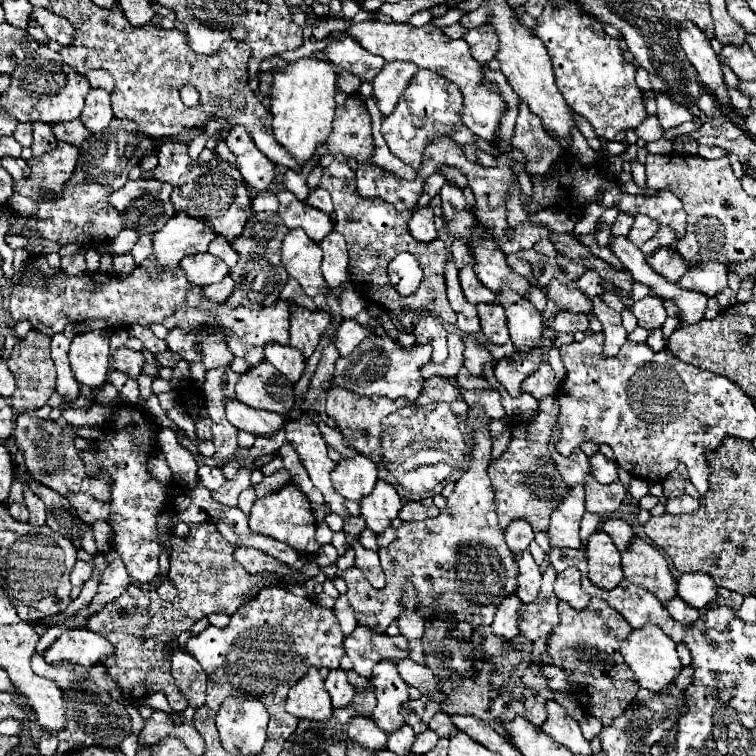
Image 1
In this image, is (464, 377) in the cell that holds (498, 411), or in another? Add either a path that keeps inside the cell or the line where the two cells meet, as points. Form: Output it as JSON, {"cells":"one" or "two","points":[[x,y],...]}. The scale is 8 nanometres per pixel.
{"cells":"two","points":[[457,376],[458,382],[461,384],[461,387],[466,388],[466,390],[475,390],[476,392],[478,392],[478,390],[489,390],[491,387]]}

